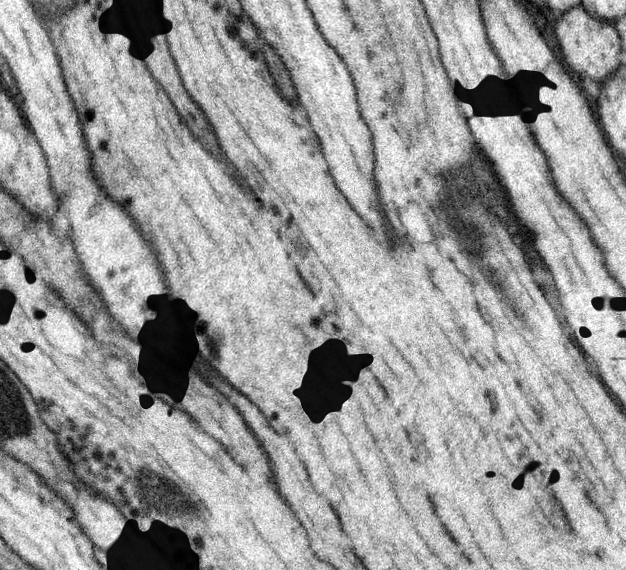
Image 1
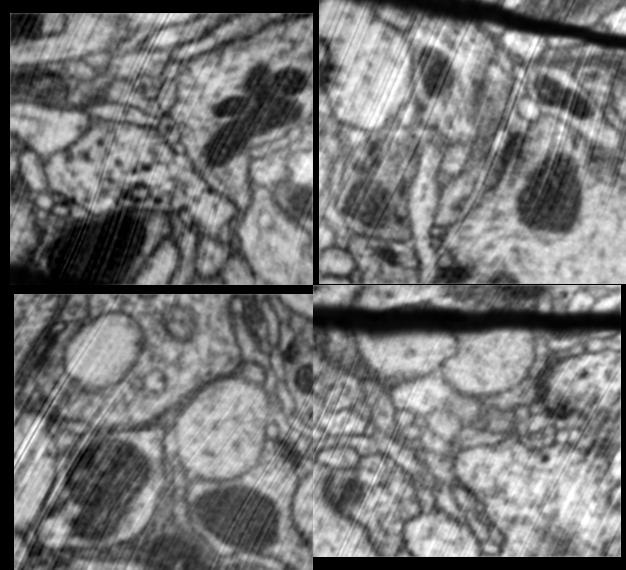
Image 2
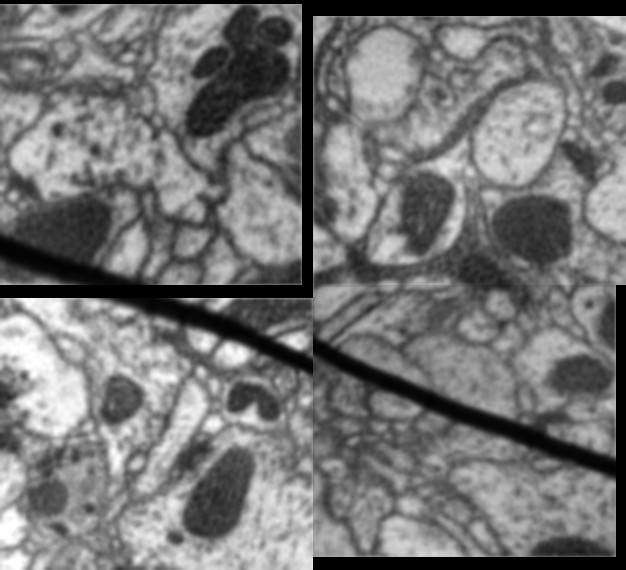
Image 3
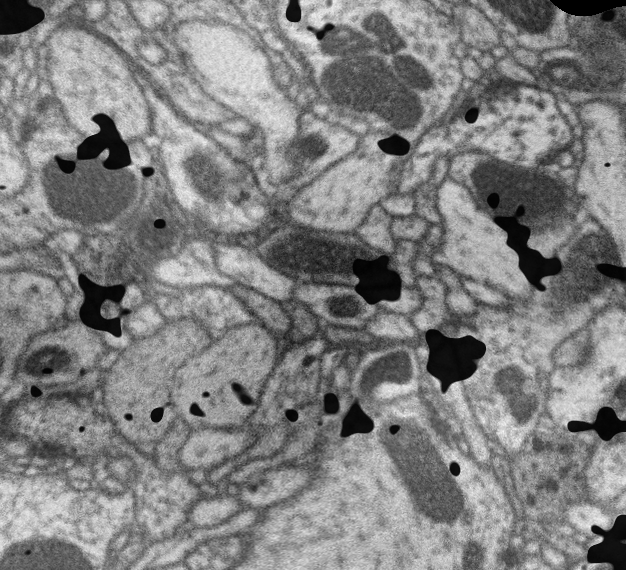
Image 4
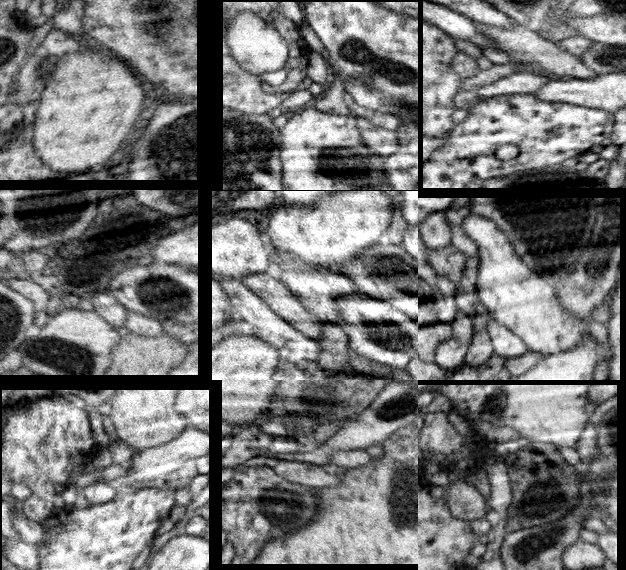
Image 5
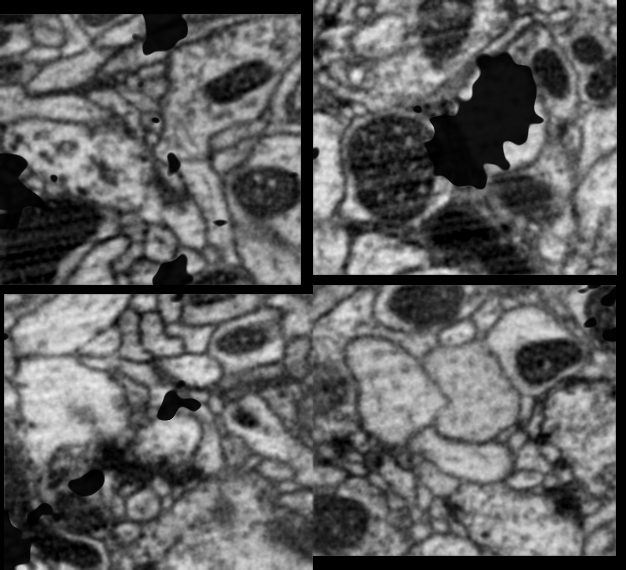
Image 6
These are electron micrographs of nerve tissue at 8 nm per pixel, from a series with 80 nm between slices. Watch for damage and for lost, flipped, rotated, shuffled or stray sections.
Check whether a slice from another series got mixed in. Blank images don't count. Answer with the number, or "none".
1

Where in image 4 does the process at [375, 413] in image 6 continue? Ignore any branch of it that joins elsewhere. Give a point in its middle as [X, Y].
[223, 384]

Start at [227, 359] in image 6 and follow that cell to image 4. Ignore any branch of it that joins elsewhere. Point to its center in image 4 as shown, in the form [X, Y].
[334, 305]

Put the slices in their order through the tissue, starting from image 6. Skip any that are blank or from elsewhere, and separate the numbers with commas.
6, 5, 2, 3, 4

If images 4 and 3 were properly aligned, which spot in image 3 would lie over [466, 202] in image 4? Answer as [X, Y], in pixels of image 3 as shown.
[121, 246]

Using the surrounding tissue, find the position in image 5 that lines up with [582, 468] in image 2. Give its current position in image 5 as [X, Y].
[56, 524]

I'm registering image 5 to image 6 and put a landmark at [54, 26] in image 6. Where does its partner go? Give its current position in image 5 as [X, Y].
[575, 18]

